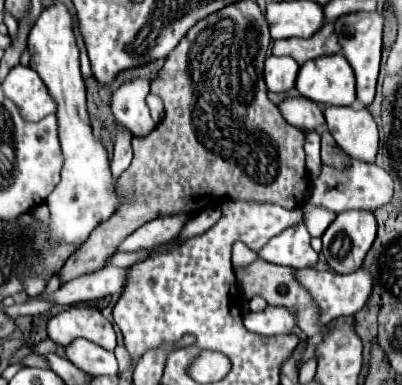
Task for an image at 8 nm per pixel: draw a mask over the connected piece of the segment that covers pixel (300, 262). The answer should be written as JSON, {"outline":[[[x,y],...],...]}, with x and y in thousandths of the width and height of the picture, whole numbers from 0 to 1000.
{"outline":[[[756,569],[736,590],[716,590],[697,610],[677,616],[662,642],[642,652],[642,668],[667,683],[716,688],[731,699],[776,694],[791,678],[791,657],[771,636],[771,605]]]}

